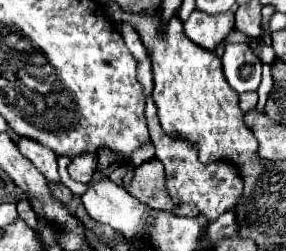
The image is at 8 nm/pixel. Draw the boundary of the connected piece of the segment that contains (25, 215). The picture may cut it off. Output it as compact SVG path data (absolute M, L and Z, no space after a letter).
M20 200L20 208L18 208L18 216L32 228L36 228L36 214L34 210L30 210L30 204L26 200Z

